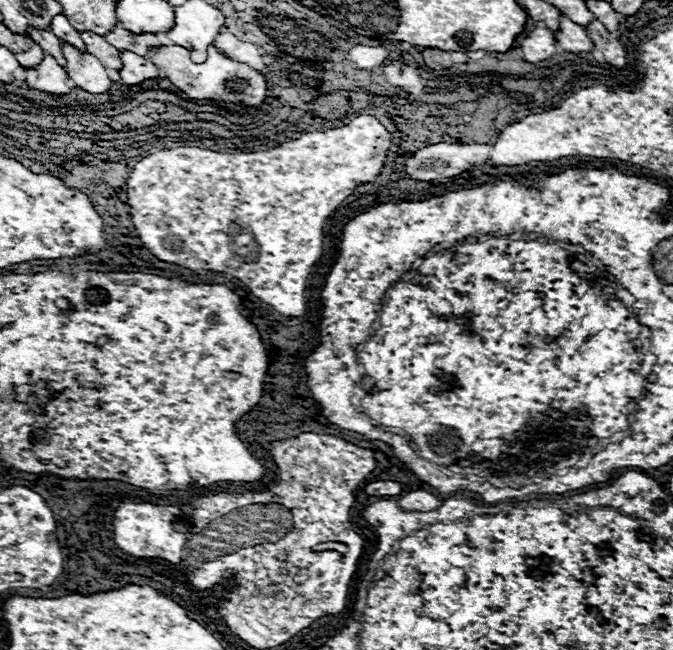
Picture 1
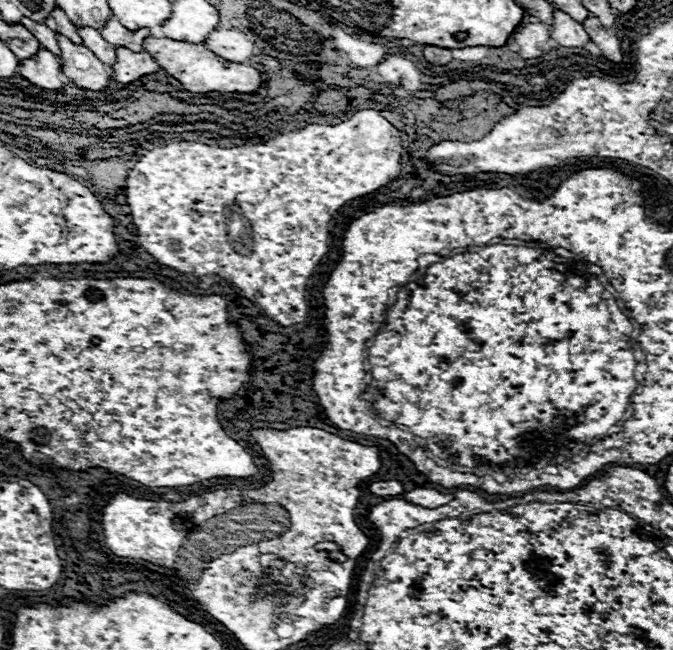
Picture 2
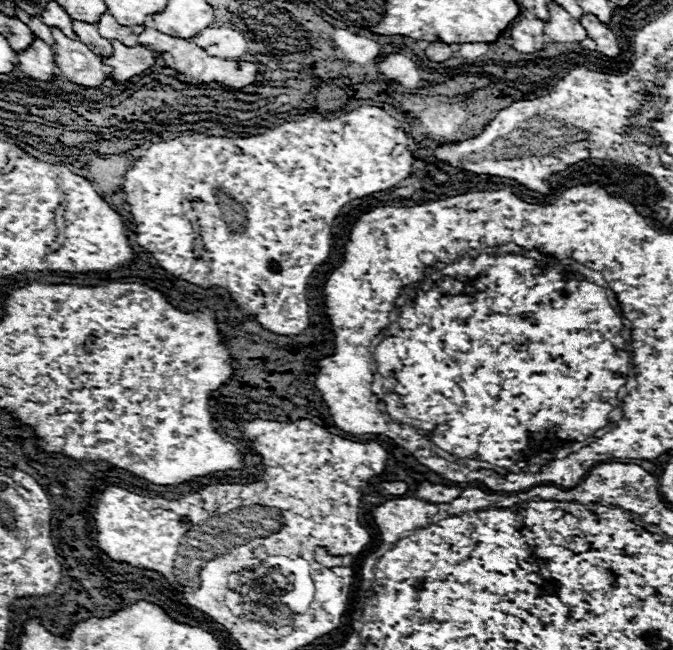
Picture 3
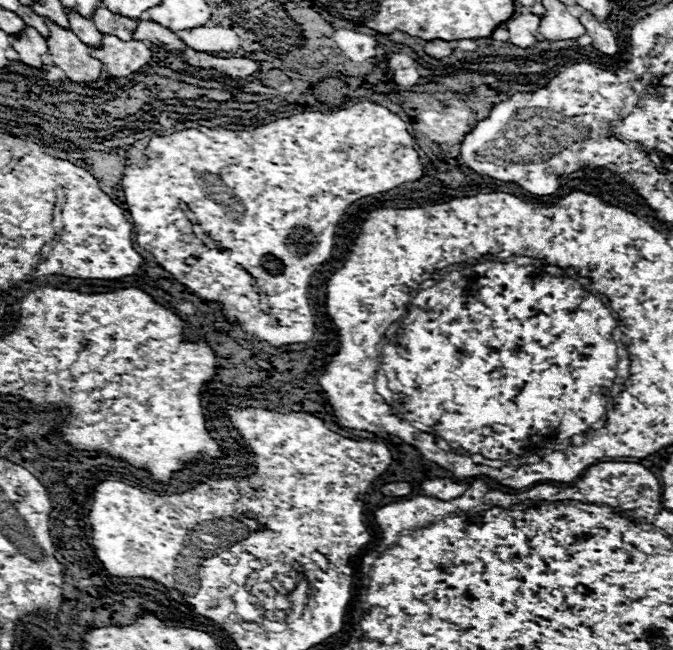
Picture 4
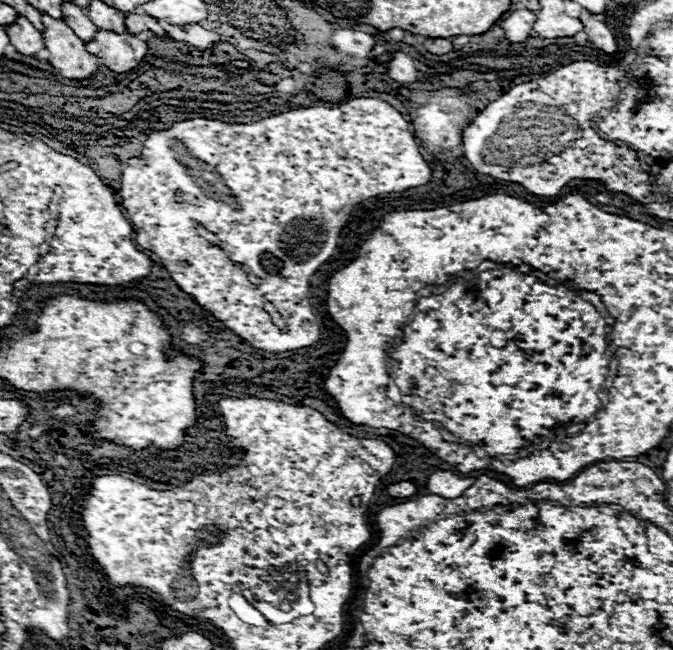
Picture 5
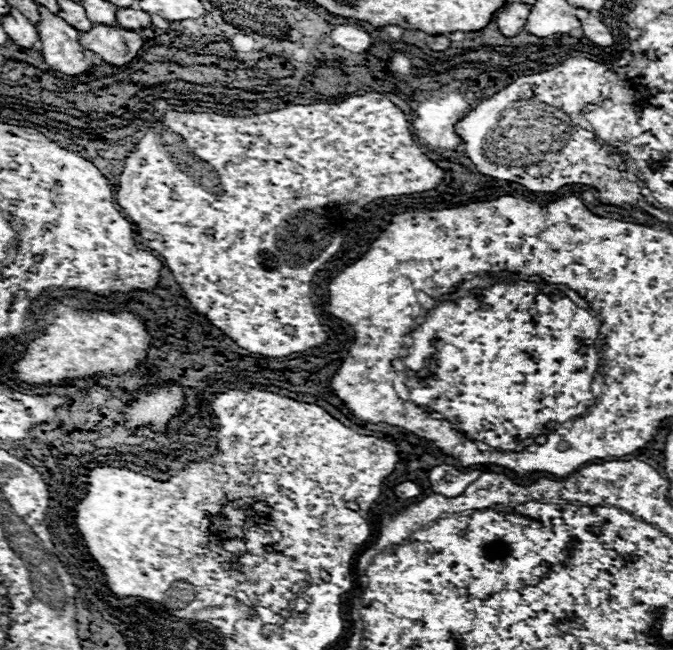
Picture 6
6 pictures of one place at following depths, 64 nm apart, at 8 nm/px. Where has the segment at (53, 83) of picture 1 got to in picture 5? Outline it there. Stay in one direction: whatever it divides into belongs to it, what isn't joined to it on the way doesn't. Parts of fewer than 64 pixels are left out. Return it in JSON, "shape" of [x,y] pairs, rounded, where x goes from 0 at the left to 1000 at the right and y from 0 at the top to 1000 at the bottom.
{"shape":[[[27,28],[27,34],[15,43],[9,43],[15,52],[15,68],[36,86],[53,86],[59,77],[65,77],[65,58],[62,49],[56,49],[39,28]]]}

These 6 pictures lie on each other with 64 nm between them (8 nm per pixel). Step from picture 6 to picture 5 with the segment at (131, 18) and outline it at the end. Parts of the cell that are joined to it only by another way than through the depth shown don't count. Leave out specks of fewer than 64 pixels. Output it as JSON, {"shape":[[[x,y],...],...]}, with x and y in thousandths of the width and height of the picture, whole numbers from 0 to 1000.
{"shape":[[[187,22],[187,43],[190,43],[190,52],[211,52],[217,46],[226,46],[226,49],[238,46],[238,55],[247,55],[247,49],[241,43],[235,43],[235,34],[223,25]]]}

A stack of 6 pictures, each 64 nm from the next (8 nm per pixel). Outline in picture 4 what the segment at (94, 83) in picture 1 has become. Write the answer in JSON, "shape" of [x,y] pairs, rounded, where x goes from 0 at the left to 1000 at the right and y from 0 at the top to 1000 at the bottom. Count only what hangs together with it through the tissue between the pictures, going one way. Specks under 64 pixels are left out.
{"shape":[[[68,31],[74,58],[74,86],[80,102],[92,105],[98,120],[116,129],[137,129],[149,120],[155,98],[134,83],[134,74],[107,46],[95,46],[86,37]]]}

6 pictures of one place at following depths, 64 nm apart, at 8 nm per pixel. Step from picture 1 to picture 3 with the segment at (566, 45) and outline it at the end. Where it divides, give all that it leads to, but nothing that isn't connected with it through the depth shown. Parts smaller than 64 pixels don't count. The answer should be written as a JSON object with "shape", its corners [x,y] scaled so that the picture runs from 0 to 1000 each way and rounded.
{"shape":[[[814,6],[817,31],[808,37],[811,55],[823,65],[865,65],[871,58],[871,46],[865,43],[862,31],[850,28],[835,9],[829,6]]]}

